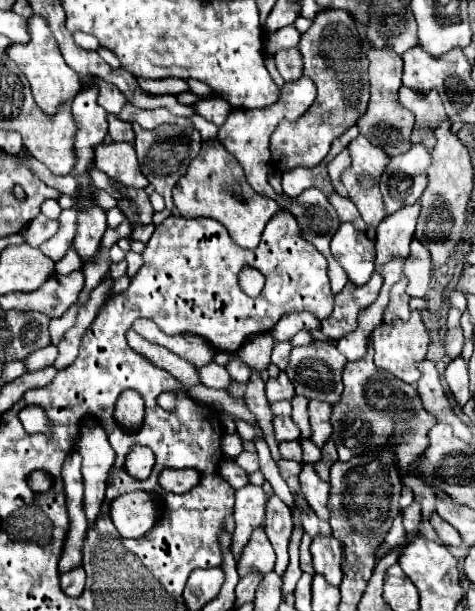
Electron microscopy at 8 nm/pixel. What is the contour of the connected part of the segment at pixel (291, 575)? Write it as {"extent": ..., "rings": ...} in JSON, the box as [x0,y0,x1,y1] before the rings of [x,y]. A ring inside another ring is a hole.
{"extent":[282,516,304,594],"rings":[[[298,516],[298,520],[294,520],[294,524],[296,524],[296,528],[294,528],[294,534],[292,534],[292,540],[290,540],[290,564],[288,564],[288,568],[282,576],[284,578],[284,594],[294,590],[298,578],[302,576],[302,570],[298,566],[298,546],[300,546],[300,538],[304,534],[304,532],[298,532],[298,528],[302,528],[300,526],[300,516]]]}

